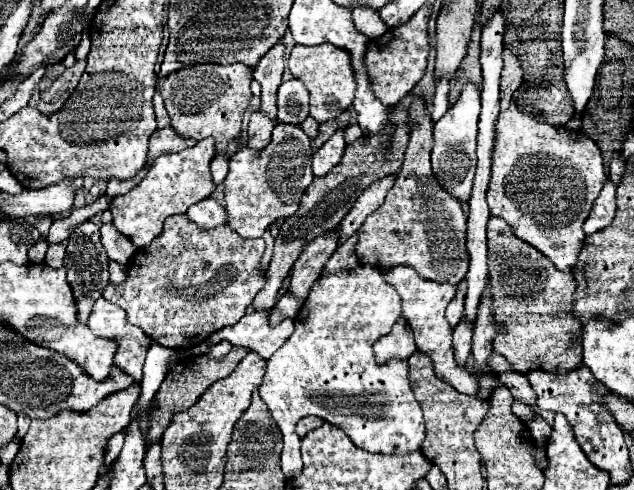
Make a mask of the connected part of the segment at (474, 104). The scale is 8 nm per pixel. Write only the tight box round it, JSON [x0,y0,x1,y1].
[432,84,480,202]

